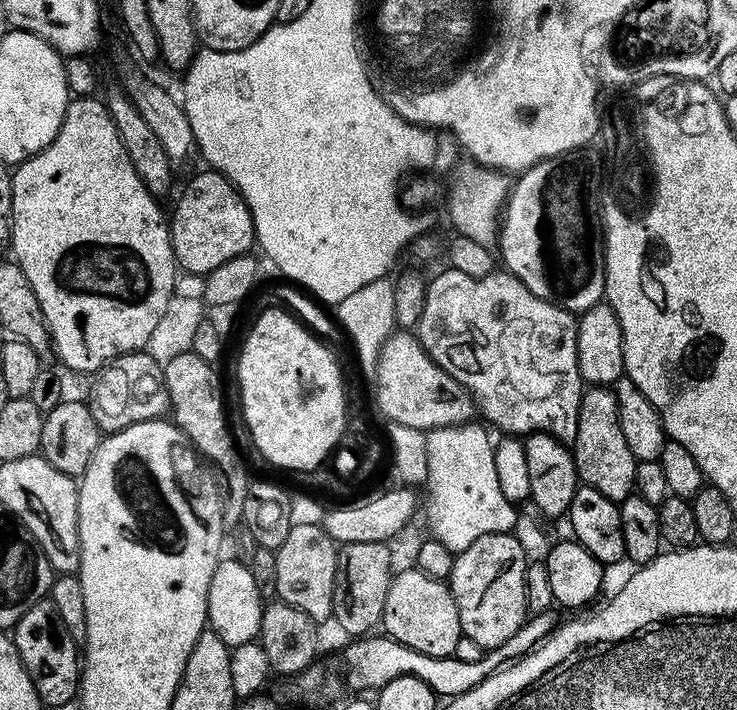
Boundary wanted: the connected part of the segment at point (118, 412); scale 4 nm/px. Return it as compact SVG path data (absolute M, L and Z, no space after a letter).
M148 350L127 352L108 361L91 380L92 389L86 395L86 403L90 414L94 414L94 422L101 433L120 432L126 426L134 426L147 420L159 420L169 415L164 370L161 361L156 361Z

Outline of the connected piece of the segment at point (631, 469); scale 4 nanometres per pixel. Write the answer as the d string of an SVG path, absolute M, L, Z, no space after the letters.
M592 386L581 395L578 410L578 434L574 441L576 473L587 487L606 494L617 502L636 492L636 465L634 454L622 435L618 418L618 398L608 386Z

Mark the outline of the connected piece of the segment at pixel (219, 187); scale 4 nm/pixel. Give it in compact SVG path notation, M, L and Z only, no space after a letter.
M203 171L189 178L176 200L176 209L170 212L176 263L183 271L185 268L199 278L207 277L209 272L234 258L251 253L256 244L254 222L242 194L222 173Z

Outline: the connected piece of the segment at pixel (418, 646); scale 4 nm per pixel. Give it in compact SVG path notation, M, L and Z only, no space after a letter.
M409 566L405 572L397 571L393 575L390 590L386 594L382 628L392 639L402 642L402 646L410 646L410 650L418 650L418 654L430 654L434 658L455 656L458 642L465 636L462 622L458 618L458 606L454 602L452 589L445 581L430 578L415 566Z

